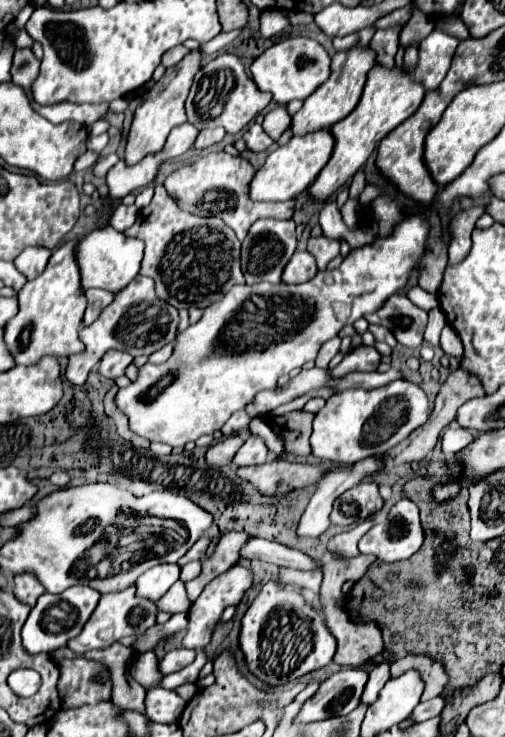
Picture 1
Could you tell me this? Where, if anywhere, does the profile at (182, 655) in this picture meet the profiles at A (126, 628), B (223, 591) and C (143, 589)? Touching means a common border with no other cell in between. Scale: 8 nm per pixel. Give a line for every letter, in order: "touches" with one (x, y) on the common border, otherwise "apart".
A: apart
B: touches (188, 648)
C: apart

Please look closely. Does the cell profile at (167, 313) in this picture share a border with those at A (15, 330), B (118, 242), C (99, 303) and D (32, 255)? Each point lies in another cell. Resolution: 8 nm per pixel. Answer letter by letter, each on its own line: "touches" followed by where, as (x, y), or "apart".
A: touches (82, 343)
B: touches (126, 285)
C: touches (100, 313)
D: apart

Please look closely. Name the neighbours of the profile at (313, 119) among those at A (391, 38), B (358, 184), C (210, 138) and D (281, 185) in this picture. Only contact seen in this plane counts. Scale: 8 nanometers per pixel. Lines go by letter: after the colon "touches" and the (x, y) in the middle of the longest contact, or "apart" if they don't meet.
A: touches (374, 53)
B: apart
C: apart
D: touches (312, 131)

